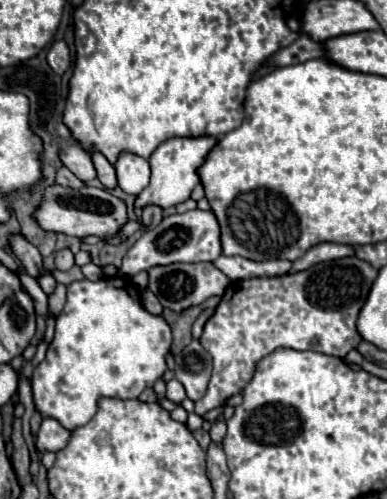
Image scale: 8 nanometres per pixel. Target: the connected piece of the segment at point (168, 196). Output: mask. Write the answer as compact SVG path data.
M173 137L165 143L161 143L155 153L151 155L149 163L151 163L151 183L137 195L135 199L135 207L147 207L147 205L157 205L161 209L169 209L175 207L179 203L183 203L185 199L189 199L193 187L199 183L199 177L195 173L195 169L205 161L207 153L213 149L213 145L217 143L215 137Z

